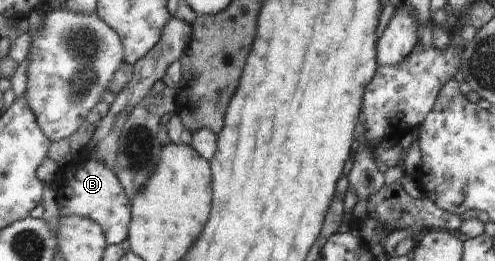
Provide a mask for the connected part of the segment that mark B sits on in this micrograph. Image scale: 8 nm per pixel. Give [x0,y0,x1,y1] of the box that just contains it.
[56,149,131,245]

